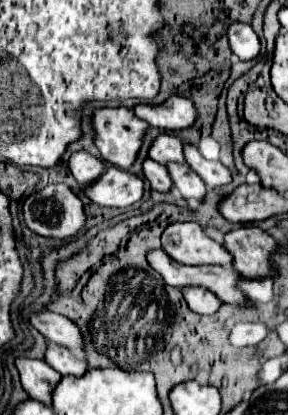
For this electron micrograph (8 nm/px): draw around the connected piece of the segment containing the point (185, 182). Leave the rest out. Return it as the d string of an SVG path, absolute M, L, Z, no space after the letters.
M166 163L168 173L172 175L172 183L174 187L182 193L184 199L196 199L202 201L204 193L206 193L206 185L204 181L200 181L200 177L196 177L196 173L192 173L192 169L188 169L186 163Z

